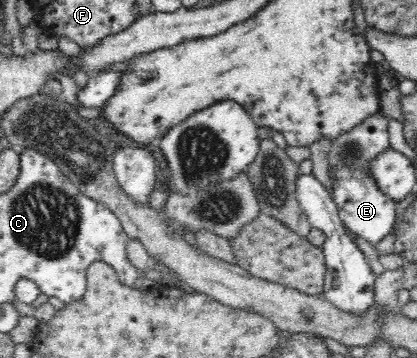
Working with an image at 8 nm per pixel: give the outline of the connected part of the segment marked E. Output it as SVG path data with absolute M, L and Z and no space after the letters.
M377 110L372 114L366 115L360 122L357 122L354 126L351 126L348 130L339 132L330 141L330 148L324 155L324 163L328 167L328 173L330 173L330 179L332 184L330 185L331 199L335 202L338 209L339 218L343 223L343 226L347 227L351 233L355 233L357 237L365 239L367 243L379 243L381 239L385 239L387 235L391 233L395 226L395 212L398 202L393 200L387 192L381 190L381 186L377 184L377 180L373 178L371 174L371 163L387 149L391 147L391 137L389 137L389 115L387 113Z

